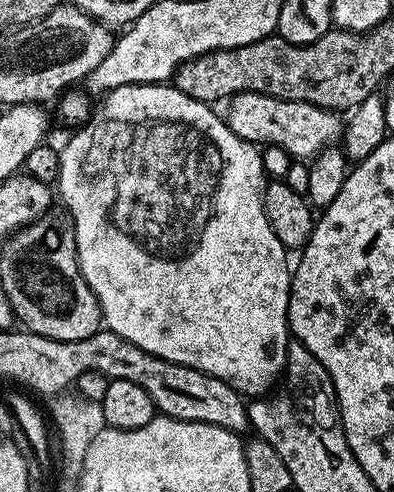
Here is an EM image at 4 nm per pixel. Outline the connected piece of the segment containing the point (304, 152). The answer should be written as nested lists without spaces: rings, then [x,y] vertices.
[[[240,91],[227,100],[229,129],[248,143],[280,146],[296,161],[311,161],[316,154],[339,144],[346,130],[345,120],[339,111],[327,111],[324,107],[299,103],[296,99],[275,99],[272,95]]]

